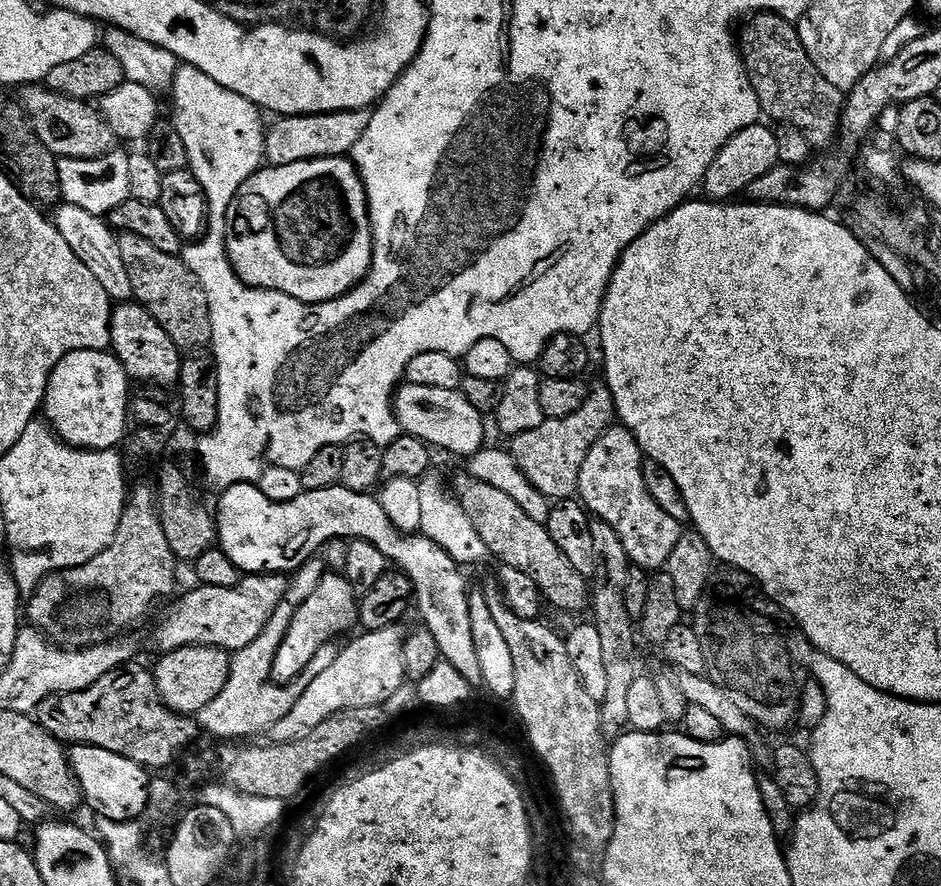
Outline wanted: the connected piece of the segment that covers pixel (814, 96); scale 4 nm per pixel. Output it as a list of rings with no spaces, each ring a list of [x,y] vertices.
[[[772,12],[755,13],[739,29],[738,47],[754,86],[754,94],[758,94],[760,111],[769,121],[777,120],[777,125],[802,130],[802,134],[806,134],[806,142],[810,142],[816,150],[824,150],[820,148],[839,137],[845,93],[822,78],[816,63],[810,54],[806,54],[800,41],[800,29],[793,21],[783,20]]]

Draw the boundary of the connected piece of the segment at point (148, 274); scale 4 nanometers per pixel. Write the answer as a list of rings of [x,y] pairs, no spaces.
[[[129,232],[120,236],[120,249],[126,274],[130,274],[135,303],[140,304],[155,318],[158,326],[162,326],[162,330],[170,334],[170,338],[180,349],[207,349],[212,342],[208,295],[206,290],[202,290],[200,279],[184,265],[183,259],[180,256],[162,254],[158,246],[150,246],[146,238],[138,238],[138,234]]]

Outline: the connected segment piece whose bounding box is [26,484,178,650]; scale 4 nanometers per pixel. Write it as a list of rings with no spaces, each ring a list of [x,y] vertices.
[[[140,484],[136,489],[131,489],[130,499],[124,505],[124,513],[118,522],[118,531],[114,534],[114,538],[110,542],[110,546],[106,546],[106,550],[102,550],[102,554],[98,554],[94,558],[90,558],[90,562],[86,562],[77,568],[64,568],[61,572],[53,572],[52,575],[40,583],[40,587],[32,593],[26,604],[26,616],[30,619],[31,627],[39,628],[43,631],[45,637],[54,644],[59,644],[62,648],[75,650],[77,648],[92,648],[95,644],[107,644],[109,640],[115,640],[127,630],[131,624],[136,624],[163,596],[168,596],[176,588],[176,567],[178,561],[176,555],[170,550],[170,542],[166,542],[166,530],[162,530],[162,522],[160,521],[160,510],[156,503],[156,493],[151,487],[148,488],[144,484]]]

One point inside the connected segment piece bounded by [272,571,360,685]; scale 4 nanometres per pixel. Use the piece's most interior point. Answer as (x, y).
(333, 609)

